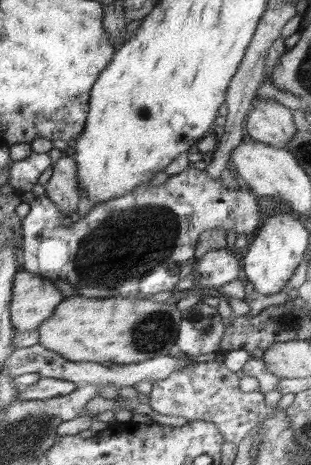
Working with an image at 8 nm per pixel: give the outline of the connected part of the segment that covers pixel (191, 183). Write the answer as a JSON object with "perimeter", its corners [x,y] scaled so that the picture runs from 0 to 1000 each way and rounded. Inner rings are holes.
{"perimeter":[[[621,355],[563,374],[518,398],[473,394],[370,428],[302,441],[267,469],[232,467],[209,475],[196,445],[132,419],[96,434],[96,452],[71,473],[74,510],[61,576],[119,587],[167,602],[215,600],[273,641],[473,641],[505,628],[559,624],[582,600],[605,598],[627,566],[627,538],[646,503],[685,492],[723,499],[756,495],[791,512],[814,508],[839,486],[826,469],[826,430],[807,409],[723,404],[711,383],[675,383],[650,355]],[[569,568],[569,589],[537,585]]]}

